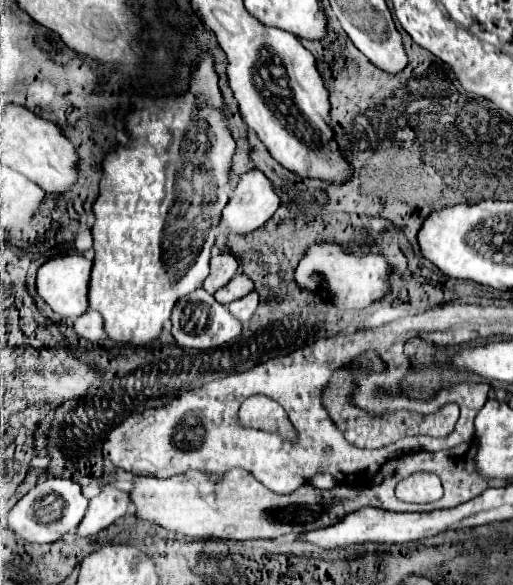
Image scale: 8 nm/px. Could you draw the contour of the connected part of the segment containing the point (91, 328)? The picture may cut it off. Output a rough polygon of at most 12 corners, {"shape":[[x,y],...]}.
{"shape":[[96,309],[82,313],[74,329],[88,341],[104,337],[104,319]]}

